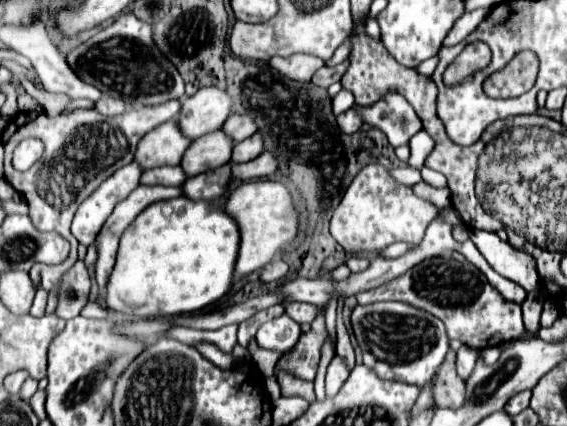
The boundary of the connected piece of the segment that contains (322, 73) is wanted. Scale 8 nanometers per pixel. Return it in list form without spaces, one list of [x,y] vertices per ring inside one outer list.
[[[347,60],[343,62],[343,64],[339,64],[339,66],[335,66],[335,68],[327,68],[327,66],[323,66],[323,68],[319,68],[315,74],[313,74],[313,86],[317,86],[317,88],[329,88],[333,82],[339,82],[341,80],[341,76],[343,76],[343,72],[345,72],[345,68],[347,68]]]

